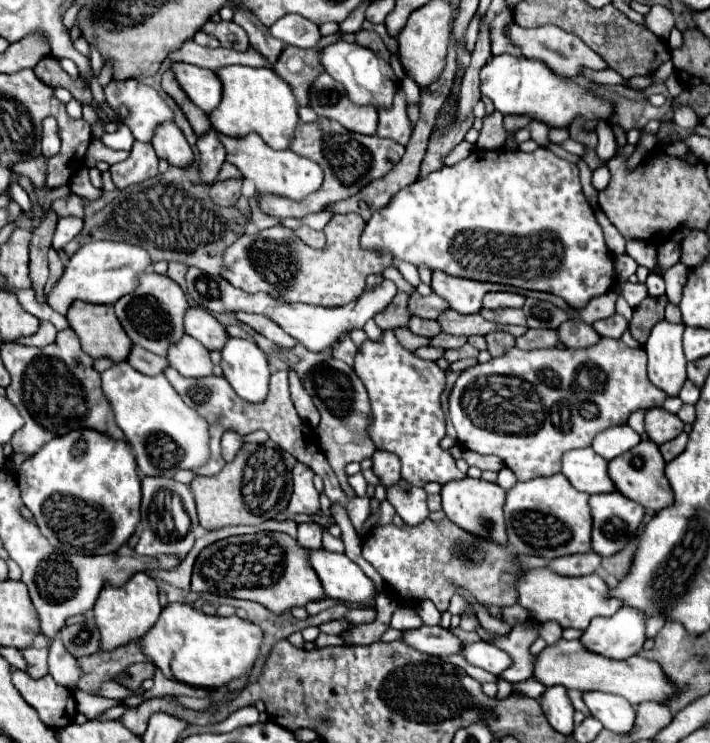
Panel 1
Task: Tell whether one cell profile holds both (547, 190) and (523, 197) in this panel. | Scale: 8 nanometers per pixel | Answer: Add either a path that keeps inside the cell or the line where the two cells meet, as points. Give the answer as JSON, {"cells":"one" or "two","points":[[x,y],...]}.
{"cells":"one","points":[[535,190]]}

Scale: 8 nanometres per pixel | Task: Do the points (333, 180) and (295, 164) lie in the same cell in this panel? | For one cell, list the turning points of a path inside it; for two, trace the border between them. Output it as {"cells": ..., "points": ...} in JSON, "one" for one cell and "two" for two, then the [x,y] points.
{"cells":"two","points":[[303,198],[310,196],[314,191],[320,189],[323,183],[323,171],[315,161],[308,159],[306,156],[298,155],[289,148]]}

